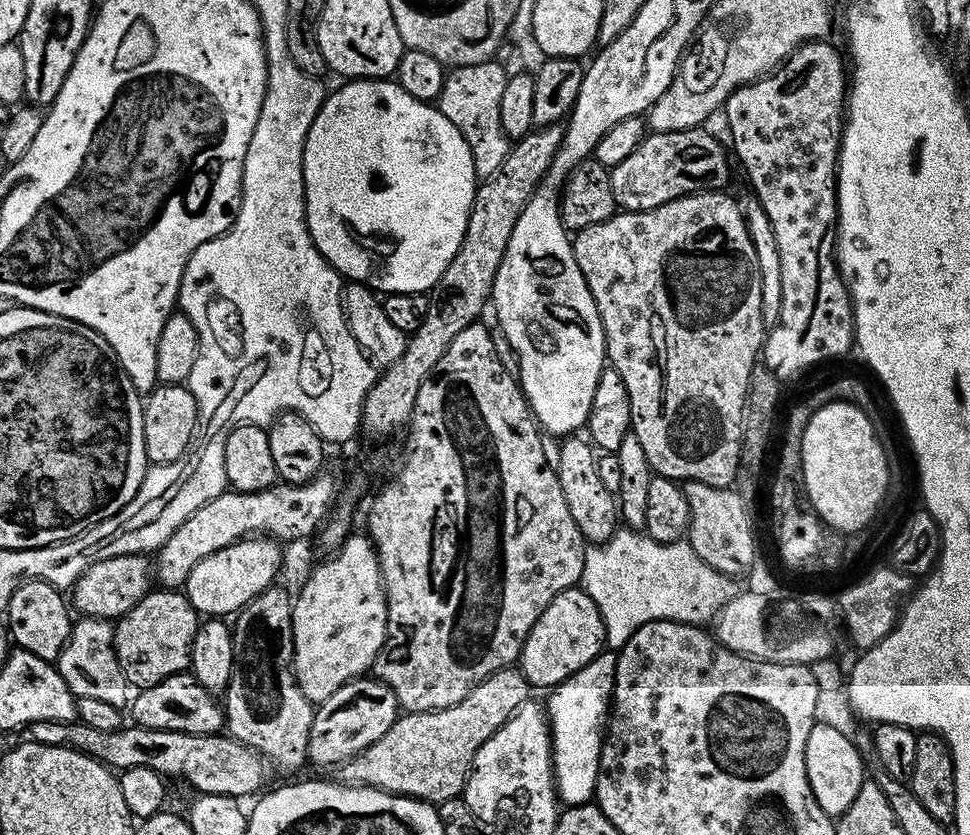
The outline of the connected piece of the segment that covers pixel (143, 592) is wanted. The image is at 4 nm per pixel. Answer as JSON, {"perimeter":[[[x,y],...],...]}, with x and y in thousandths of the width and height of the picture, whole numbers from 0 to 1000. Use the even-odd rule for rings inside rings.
{"perimeter":[[[142,661],[122,663],[118,668],[97,673],[97,678],[89,681],[78,695],[72,719],[84,739],[115,745],[131,735],[144,717],[152,714],[158,699],[159,680],[152,665]]]}

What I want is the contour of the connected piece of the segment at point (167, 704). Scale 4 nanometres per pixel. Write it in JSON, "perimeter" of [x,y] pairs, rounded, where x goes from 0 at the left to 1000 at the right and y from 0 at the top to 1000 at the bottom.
{"perimeter":[[[194,802],[179,807],[175,812],[167,812],[167,817],[163,817],[154,824],[143,825],[135,835],[135,848],[136,857],[140,861],[137,863],[143,871],[154,872],[155,874],[175,874],[176,877],[187,877],[188,879],[212,879],[213,881],[222,881],[233,867],[228,840],[220,830],[214,829],[208,822],[208,817],[204,817],[204,812],[200,812],[197,804]]]}

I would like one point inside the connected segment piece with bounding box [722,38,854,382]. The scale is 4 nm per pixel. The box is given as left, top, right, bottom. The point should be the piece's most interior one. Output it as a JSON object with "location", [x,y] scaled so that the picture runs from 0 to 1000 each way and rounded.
{"location":[810,151]}

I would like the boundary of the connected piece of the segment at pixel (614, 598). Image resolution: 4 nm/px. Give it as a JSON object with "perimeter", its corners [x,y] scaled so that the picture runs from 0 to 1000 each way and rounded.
{"perimeter":[[[646,630],[636,631],[633,641],[624,651],[609,653],[602,662],[602,681],[598,699],[602,710],[612,716],[612,726],[616,726],[616,735],[621,735],[623,746],[623,769],[628,777],[638,778],[666,745],[671,743],[698,743],[704,747],[719,750],[729,749],[729,743],[741,738],[743,728],[757,713],[756,691],[736,683],[720,663],[715,663],[712,651],[698,649],[679,651]]]}

